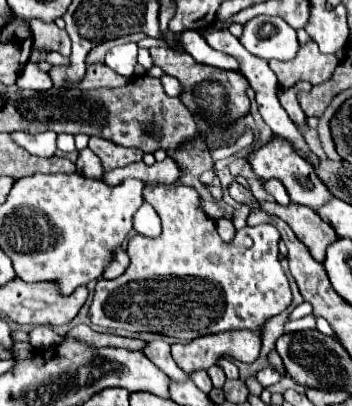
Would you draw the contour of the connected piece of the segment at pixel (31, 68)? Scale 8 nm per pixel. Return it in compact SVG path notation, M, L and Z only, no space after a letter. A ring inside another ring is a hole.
M28 62L16 82L20 88L30 88L30 90L48 90L52 88L50 74L40 70L36 62Z

